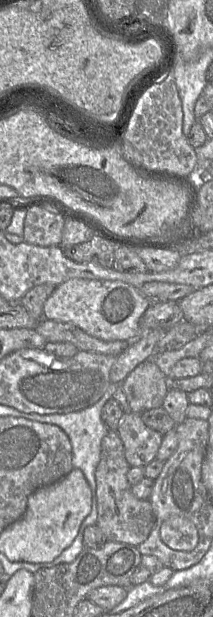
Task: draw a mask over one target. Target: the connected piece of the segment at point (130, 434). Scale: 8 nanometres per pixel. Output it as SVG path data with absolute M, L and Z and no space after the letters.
M132 411L125 412L117 433L124 445L129 465L143 468L156 459L164 436L147 427L141 415Z

